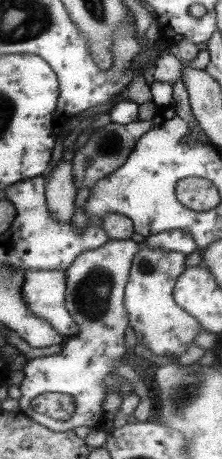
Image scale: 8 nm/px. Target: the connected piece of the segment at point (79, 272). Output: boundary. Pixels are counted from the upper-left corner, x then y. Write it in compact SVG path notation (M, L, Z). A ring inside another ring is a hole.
M174 229L147 236L142 242L133 242L131 239L109 240L100 248L84 251L65 269L67 295L64 297L64 306L73 321L78 324L79 332L66 337L65 341L60 343L61 348L57 354L27 360L20 369L23 379L19 385L21 397L17 399L17 409L39 426L44 426L54 433L73 431L76 427L100 429L104 418L99 403L107 395L107 389L101 389L103 379L113 371L113 367L123 363L121 357L125 355L123 337L127 329L128 315L124 308L124 287L128 281L132 260L144 247L158 247L163 251L176 251L185 256L197 249L188 233ZM46 392L73 397L75 412L69 420L55 421L31 409L31 399Z

